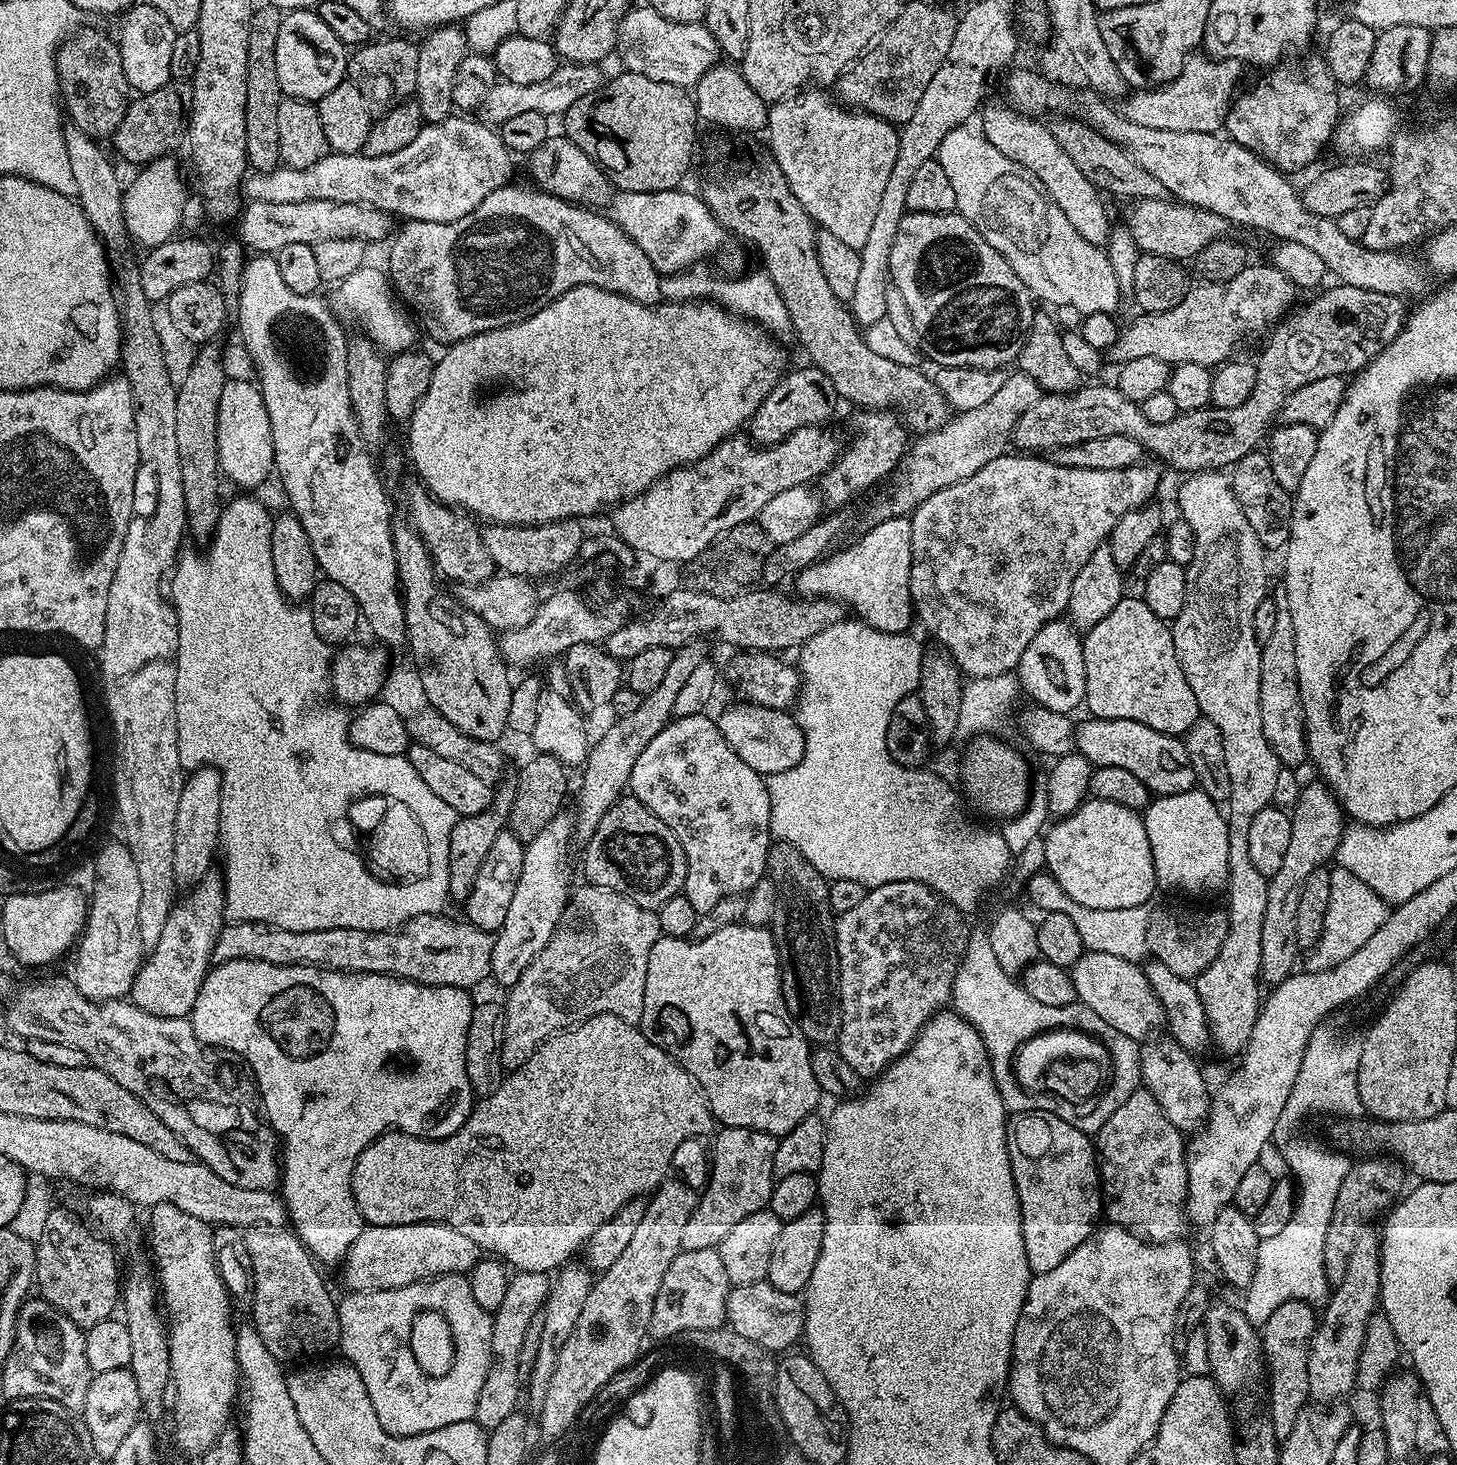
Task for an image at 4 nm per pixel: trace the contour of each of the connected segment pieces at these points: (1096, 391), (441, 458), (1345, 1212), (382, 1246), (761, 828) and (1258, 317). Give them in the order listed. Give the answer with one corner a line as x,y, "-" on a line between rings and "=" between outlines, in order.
1349,284
1335,287
1329,292
1321,291
1321,296
1310,301
1297,316
1289,315
1271,329
1272,337
1260,360
1255,361
1254,391
1242,406
1234,406
1234,410
1209,406
1181,412
1174,422
1150,422
1150,418
1142,414
1140,405
1123,396
1116,387
1108,385
1107,388
1104,384
1096,384
1093,388
1081,386
1071,394
1041,395
1039,402
1014,426
1012,444
1020,447
1017,449
1024,454
1044,454
1053,448
1090,442
1090,438
1122,434
1122,438
1134,438
1144,447
1145,453
1153,452
1183,474
1234,466
1246,458
1246,454
1261,447
1284,408
1286,398
1290,398
1298,386
1318,382
1318,378
1348,378
1361,372
1375,356
1386,350
1386,346
1390,346
1390,342
1394,342
1403,328
1406,307
1401,297
1378,294
=
583,284
577,288
572,288
569,292
564,292
554,302
550,302
542,310
538,310
530,318
526,318
517,324
511,324
505,328
498,330
490,330
483,332
477,336
471,336
465,340
459,340
457,344
451,345
447,349
448,352
441,360
435,361
432,377
430,378
430,390
426,390
426,394
422,394
422,402
418,402
418,406
414,410
412,419
407,421
408,428
408,444
406,448
406,456
416,467
418,475
424,479
423,487
442,505
455,506
457,509
463,510
465,513
471,514
473,517
484,519
484,522
494,524
506,524
509,526
539,526
541,524
549,524
555,520
566,520
569,518
585,518
584,516
592,516
595,512
600,512
611,509
613,506
623,504
624,501
632,496
638,495
639,492
644,492
650,487
655,480
666,475
671,468
678,468
686,464
695,464
701,460
706,454
710,454
710,450
717,448
723,440
729,436
737,435
741,431
740,427
747,425
751,421
752,415
758,410
758,406
766,398
766,394
770,394
770,390
779,382
782,373
785,371
784,352
780,349
781,341
773,338
755,322
749,322
741,317
732,315
725,308
721,308
719,304
711,302
693,302
691,300
681,300
679,302
660,302
654,304
639,304
625,296
619,296
616,292
607,292
601,288
595,288
589,284
=
1360,1158
1360,1161
1356,1160
1350,1164
1346,1178
1339,1187
1334,1212
1326,1231
1326,1242
1323,1245
1322,1260
1325,1263
1325,1278
1328,1279
1329,1285
1335,1286
1342,1282
1346,1274
1346,1266
1350,1266
1354,1238
1358,1236
1361,1228
1369,1223
1368,1218
1379,1208
1391,1209
1398,1198
1416,1189
1417,1183
1417,1177
1409,1174
1399,1163
1388,1158
=
427,1220
421,1224
378,1226
368,1224
354,1238
342,1261
349,1293
394,1290
438,1276
468,1274
482,1259
482,1249
449,1224
=
701,714
698,716
677,716
669,720
667,726
657,736
650,738
650,746
646,746
646,750
642,750
638,762
634,762
630,792
637,800
641,800
655,816
662,818
662,822
666,822
666,826
670,826
670,830
674,830
674,838
678,838
678,842
682,842
682,850
686,854
686,878
682,895
690,898
690,906
694,906
697,914
714,910
714,906
718,902
722,902
722,898
747,894
758,881
765,879
768,870
768,849
774,840
770,826
768,785
765,777
761,776
759,772
750,770
750,766
746,766
746,762
742,762
742,758
738,758
738,754
734,754
734,750
730,750
726,738
722,738
719,723
713,717
711,720
708,714
=
1252,262
1229,280
1200,282
1197,288
1196,285
1189,287
1186,298
1182,298
1182,302
1178,302
1174,310
1137,315
1137,320
1129,328
1121,327
1120,336
1114,342
1114,346
1107,349
1106,356
1107,359
1109,356
1116,366
1130,362
1134,358
1158,358
1158,362
1166,362
1169,366
1194,362
1194,366
1215,369
1235,353
1232,351
1247,336
1252,336
1263,328
1271,329
1289,311
1287,308
1295,302
1296,295
1298,295
1297,286
1293,280
1286,278
1286,274
1273,268
1271,263

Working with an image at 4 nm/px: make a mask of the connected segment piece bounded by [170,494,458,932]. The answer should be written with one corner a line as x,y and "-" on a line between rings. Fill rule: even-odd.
240,494
237,500
232,500
223,505
220,521
216,524
216,531
207,545
208,553
205,556
199,556
196,552
185,551
183,555
177,559
171,573
170,573
170,603
176,609
176,621
178,622
178,650
176,651
176,725
178,726
178,758
180,763
185,766
211,766
220,771
222,778
222,810
220,811
220,842
219,847
222,849
222,856
224,852
224,868
222,867
222,875
224,878
224,910
227,919
232,922
239,922
242,920
249,920
255,924
272,924
276,928
282,930
294,930
295,932
309,932
310,930
334,930
335,928
349,928
350,930
370,930
371,932
388,932
391,928
401,928
406,922
410,922
410,918
421,916
422,914
440,914
445,911
444,903
449,903
450,897
448,895
448,867
450,866
450,834
454,830
457,822
456,811
454,806
442,802
442,798
438,798
438,794
433,794
430,791
430,786
426,786
426,782
422,782
422,778
418,778
418,770
414,770
414,766
410,766
407,755
391,756
390,754
370,754
370,750
362,750
358,746
354,746
348,737
348,722
350,719
349,713
339,703
331,702
327,704
320,696
328,696
330,692
330,669
334,659
333,653
330,651
330,646
322,638
318,638
318,634
314,630
314,622
312,621
311,611
307,607
301,606
299,603
287,600
282,594
282,590
278,586
278,582
274,578
274,558
270,558
270,534
272,533
273,517
268,516
268,512
256,500
251,500
251,495
-
380,793
382,796
388,798
389,801
396,801
405,804
410,808
418,820
430,829
430,845
431,845
431,871
427,876
420,879
413,879
411,882
389,882
387,879
379,880
376,876
371,876
368,873
368,868
351,852
348,848
343,848
340,845
340,840
336,837
336,827
340,823
344,824
348,819
348,807
351,806
352,801
362,796
374,795

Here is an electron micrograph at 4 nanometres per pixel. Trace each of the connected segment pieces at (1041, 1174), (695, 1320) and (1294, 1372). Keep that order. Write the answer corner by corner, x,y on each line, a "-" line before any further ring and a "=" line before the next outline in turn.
1014,1112
1009,1115
1008,1125
1006,1126
1006,1134
1008,1135
1008,1153
1010,1154
1010,1170
1014,1174
1014,1186
1018,1194
1018,1202
1020,1203
1020,1217
1022,1218
1022,1238
1026,1246
1026,1258
1028,1259
1029,1273
1035,1274
1045,1272
1046,1270
1054,1270
1054,1266
1061,1264
1067,1256
1074,1254
1074,1250
1078,1250
1078,1246
1082,1246
1082,1242
1086,1242
1086,1238
1091,1236
1097,1227
1098,1221
1102,1216
1102,1185
1100,1182
1100,1170
1096,1159
1096,1149
1094,1140
1087,1132
1083,1132
1080,1128
1070,1126
1070,1122
1066,1122
1061,1116
1055,1116
1049,1112
=
715,1248
706,1250
682,1250
670,1262
666,1278
662,1278
662,1290
654,1298
651,1335
676,1336
679,1332
695,1334
702,1330
725,1327
726,1298
728,1297
726,1266
=
1288,1300
1273,1311
1262,1327
1266,1385
1268,1384
1268,1409
1266,1415
1274,1426
1277,1441
1283,1442
1294,1430
1298,1414
1309,1403
1310,1374
1308,1373
1308,1351
1312,1335
1316,1332
1318,1312
1304,1300

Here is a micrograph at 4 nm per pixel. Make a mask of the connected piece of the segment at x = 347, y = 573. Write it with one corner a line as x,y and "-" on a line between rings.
253,255
245,263
240,283
239,339
252,356
258,373
258,387
266,402
266,414
270,414
274,442
272,462
275,475
280,475
280,484
288,495
287,507
296,513
302,526
306,526
319,571
354,594
366,628
368,624
369,630
381,640
377,641
392,649
403,645
406,640
404,601
398,587
396,551
392,545
394,513
377,461
375,464
368,453
371,452
369,445
365,444
358,430
358,422
350,406
350,386
346,382
349,337
344,336
345,325
320,298
316,294
294,294
294,290
282,282
275,255

